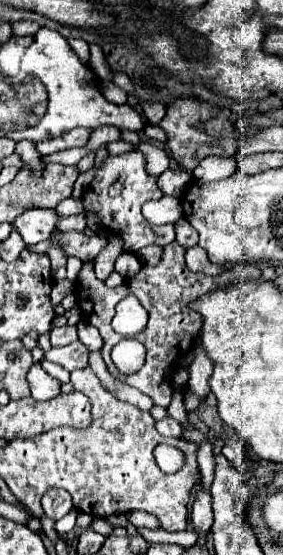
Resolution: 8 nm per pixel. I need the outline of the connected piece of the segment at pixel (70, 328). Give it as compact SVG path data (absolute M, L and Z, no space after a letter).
M67 325L67 327L51 331L51 345L53 347L69 345L73 341L77 341L77 325Z

